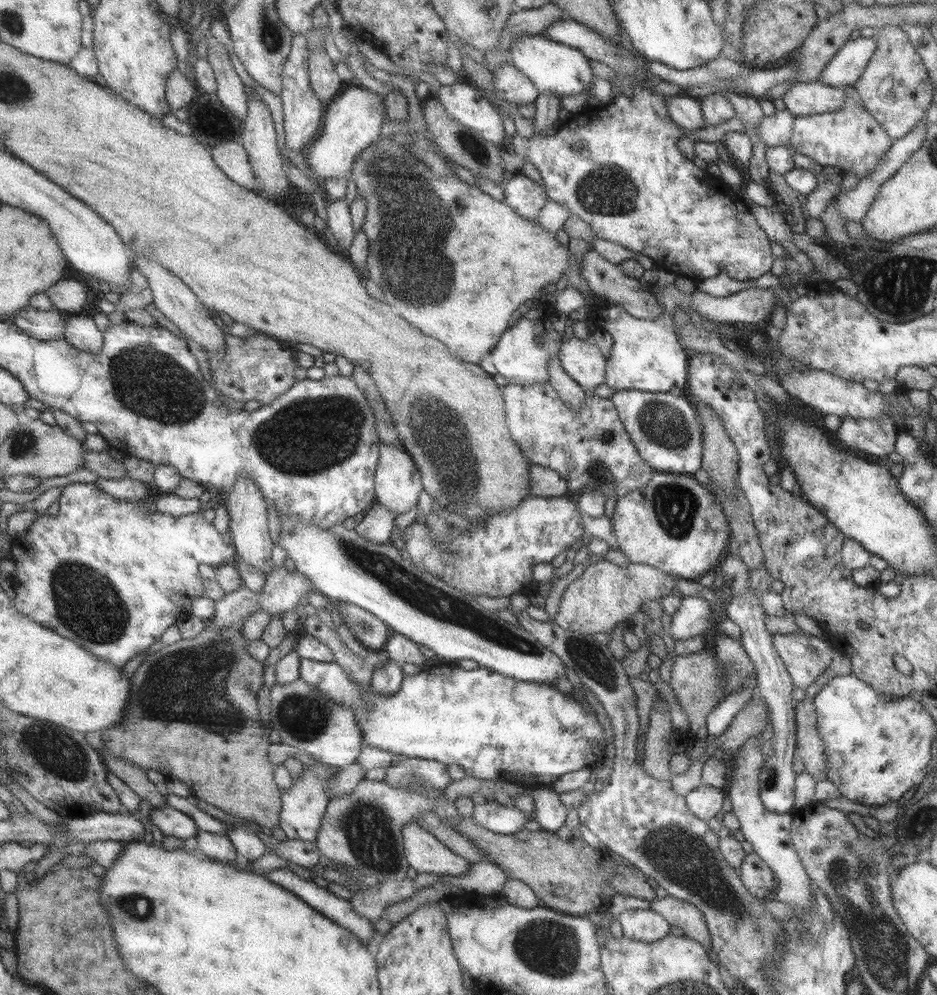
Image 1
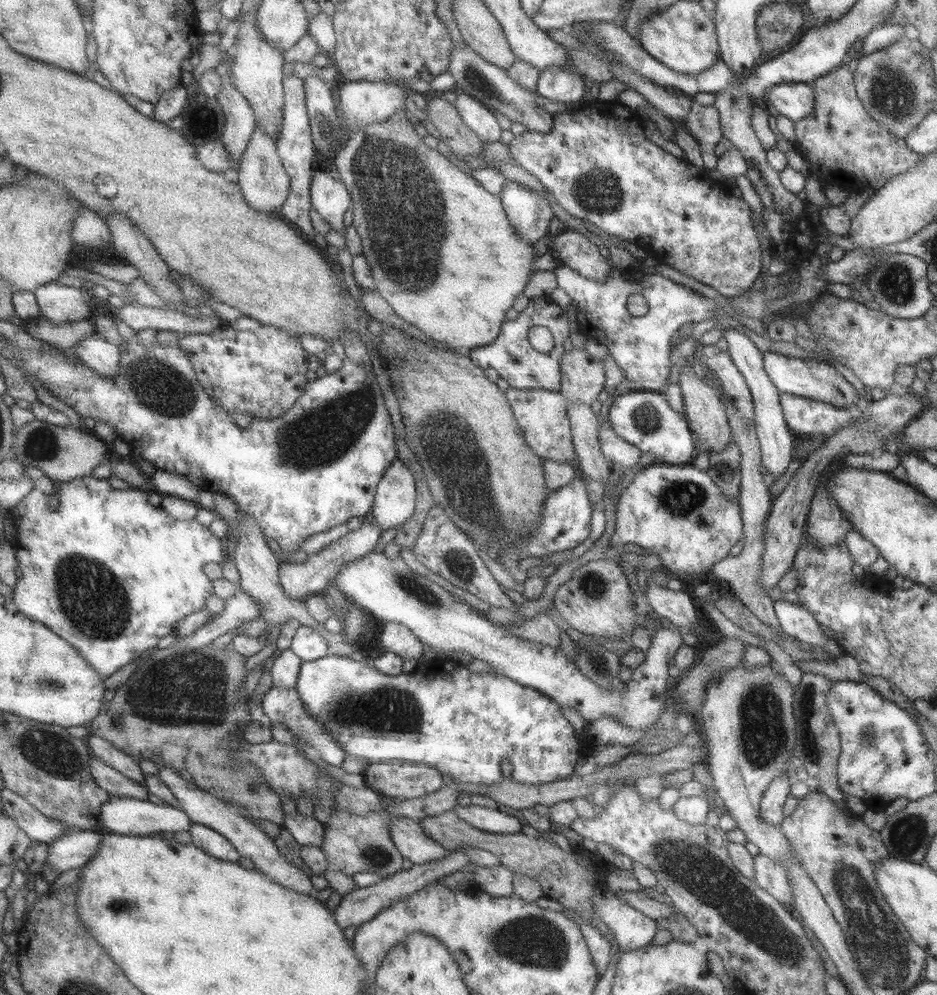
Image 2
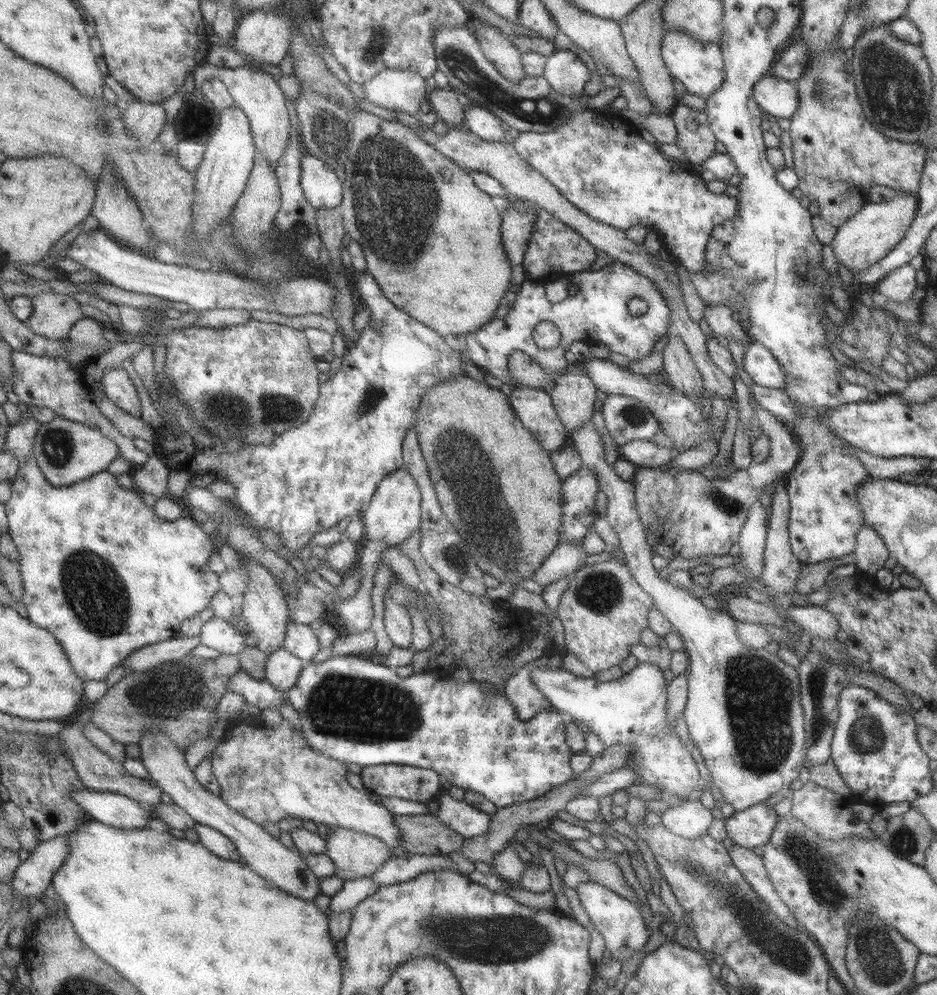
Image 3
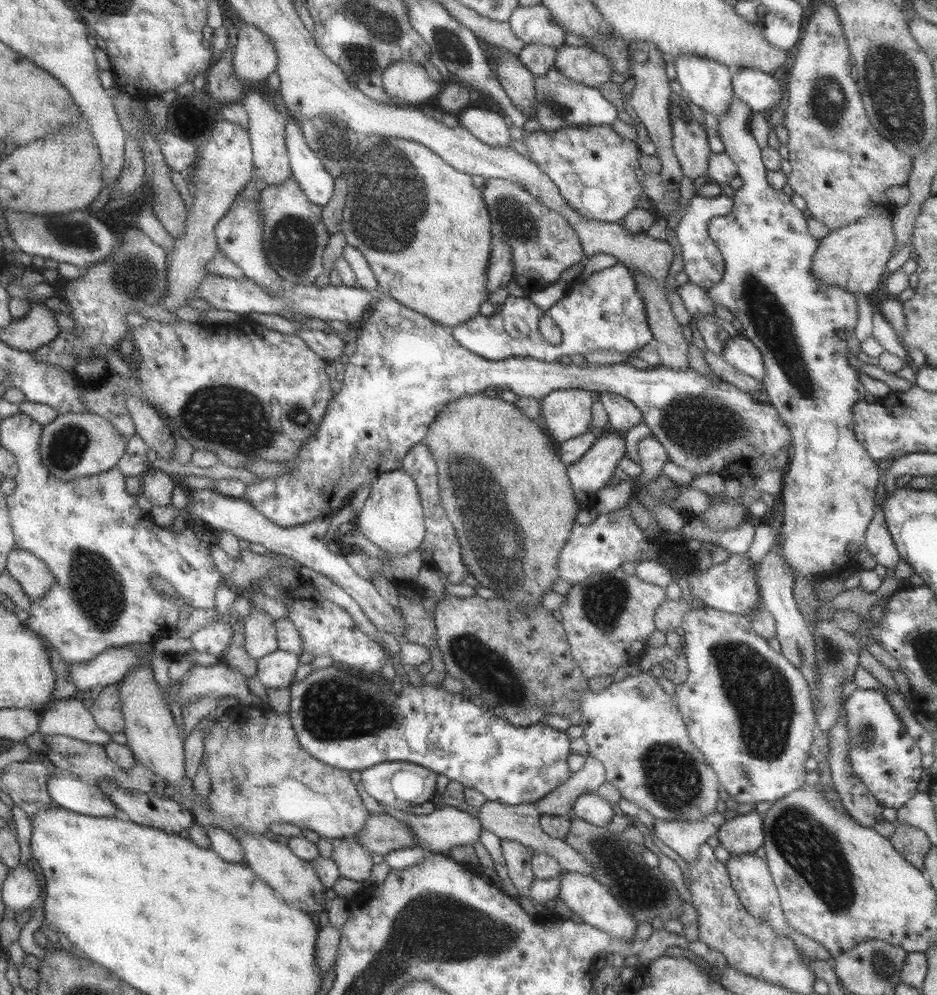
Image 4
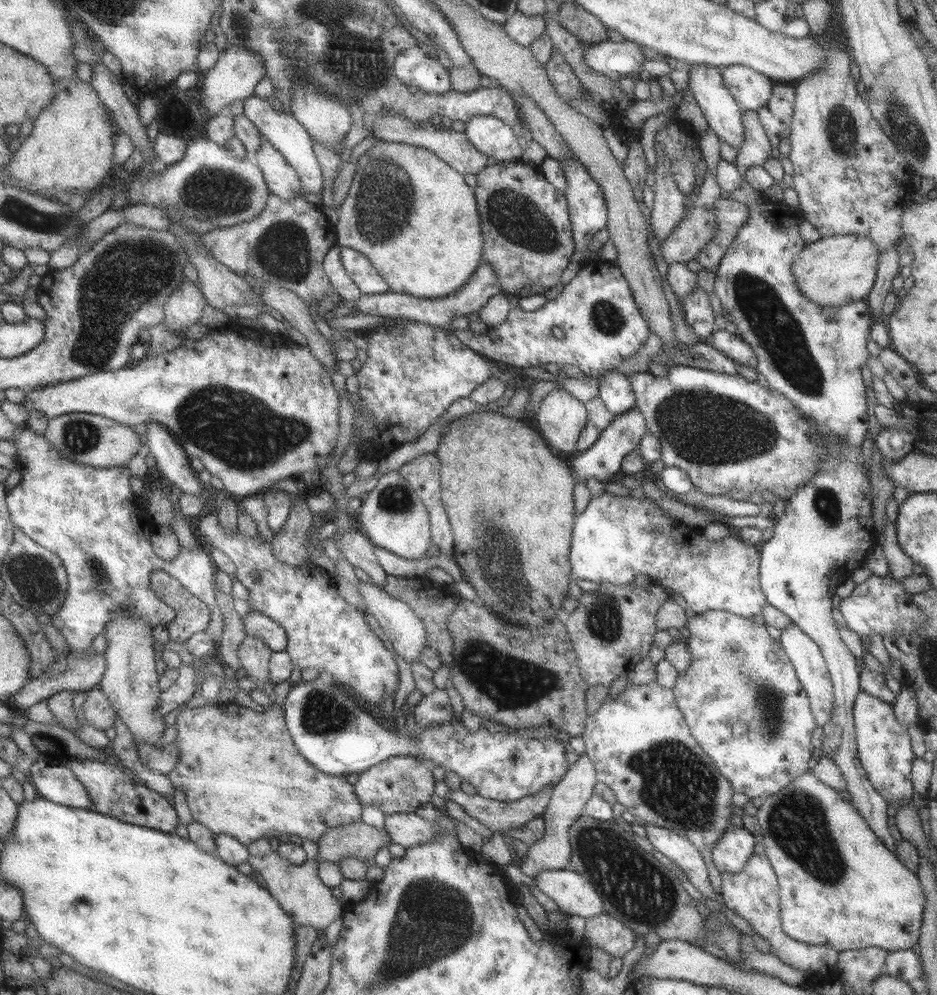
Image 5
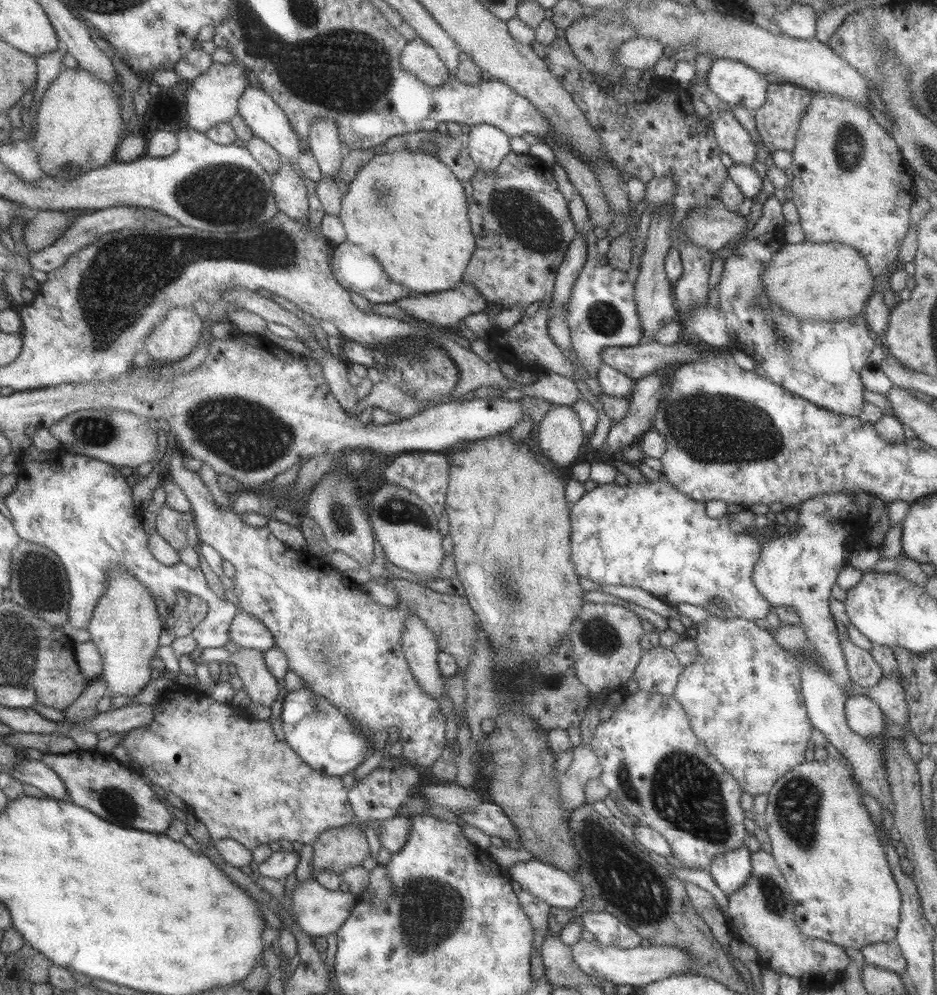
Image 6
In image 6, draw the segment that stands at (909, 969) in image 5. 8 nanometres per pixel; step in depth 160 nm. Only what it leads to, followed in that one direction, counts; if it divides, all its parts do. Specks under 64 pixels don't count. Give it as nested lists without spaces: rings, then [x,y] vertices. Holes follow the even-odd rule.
[[[893,940],[884,943],[866,944],[860,948],[865,963],[885,970],[891,970],[895,974],[905,971],[906,962],[901,956],[900,948]]]

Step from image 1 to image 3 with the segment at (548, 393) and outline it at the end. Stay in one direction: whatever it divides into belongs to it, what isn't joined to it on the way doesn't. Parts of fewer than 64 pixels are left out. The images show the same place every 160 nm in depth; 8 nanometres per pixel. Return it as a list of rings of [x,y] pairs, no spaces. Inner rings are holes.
[[[515,386],[508,395],[508,401],[522,425],[535,435],[548,453],[568,442],[566,430],[551,406],[546,391]],[[638,440],[635,444],[620,446],[619,457],[641,468],[660,468],[667,466],[670,457],[674,456],[667,447],[658,446],[653,440]]]

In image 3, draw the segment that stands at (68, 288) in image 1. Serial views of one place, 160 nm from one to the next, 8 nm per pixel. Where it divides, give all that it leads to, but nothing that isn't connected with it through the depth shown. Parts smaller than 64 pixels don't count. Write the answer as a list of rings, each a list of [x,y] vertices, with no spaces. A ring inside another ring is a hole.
[[[41,293],[33,302],[34,313],[27,323],[35,334],[43,338],[66,338],[70,326],[84,316],[79,310],[79,303],[69,295]]]

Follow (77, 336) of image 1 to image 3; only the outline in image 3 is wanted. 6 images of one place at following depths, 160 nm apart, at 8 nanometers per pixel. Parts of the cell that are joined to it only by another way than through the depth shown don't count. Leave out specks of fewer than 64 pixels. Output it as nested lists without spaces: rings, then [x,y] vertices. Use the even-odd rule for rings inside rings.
[[[121,366],[109,367],[101,377],[101,384],[105,396],[117,408],[121,408],[123,412],[135,416],[135,418],[140,417],[139,398],[125,369]]]

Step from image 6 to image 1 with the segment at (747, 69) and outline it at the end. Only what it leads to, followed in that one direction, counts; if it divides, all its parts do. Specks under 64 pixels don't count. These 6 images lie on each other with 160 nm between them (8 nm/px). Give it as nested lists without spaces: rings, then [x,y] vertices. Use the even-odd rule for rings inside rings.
[[[793,82],[780,96],[781,107],[796,118],[809,118],[811,114],[834,111],[841,108],[846,96],[839,87],[823,82]]]

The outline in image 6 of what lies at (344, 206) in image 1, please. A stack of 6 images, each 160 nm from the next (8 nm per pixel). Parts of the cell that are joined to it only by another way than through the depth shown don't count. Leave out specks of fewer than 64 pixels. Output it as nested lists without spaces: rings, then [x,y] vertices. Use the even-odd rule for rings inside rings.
[[[247,85],[238,96],[237,112],[244,124],[250,128],[252,136],[264,140],[271,148],[274,148],[282,160],[290,158],[296,160],[305,178],[313,182],[320,180],[320,168],[313,158],[309,148],[304,148],[298,136],[291,130],[285,113],[277,106],[277,103],[260,86]]]

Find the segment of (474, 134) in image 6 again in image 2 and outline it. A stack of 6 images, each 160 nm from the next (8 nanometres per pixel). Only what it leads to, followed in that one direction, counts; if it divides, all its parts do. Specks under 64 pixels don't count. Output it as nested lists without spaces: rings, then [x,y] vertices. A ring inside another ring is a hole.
[[[457,93],[457,98],[453,102],[454,107],[458,110],[462,121],[483,141],[495,142],[501,136],[501,127],[495,116],[484,104],[475,100],[468,94]]]

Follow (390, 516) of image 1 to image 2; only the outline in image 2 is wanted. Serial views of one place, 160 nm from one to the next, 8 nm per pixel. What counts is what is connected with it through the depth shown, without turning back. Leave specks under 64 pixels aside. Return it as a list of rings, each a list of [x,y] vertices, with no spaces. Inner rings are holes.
[[[365,516],[361,526],[357,530],[349,531],[344,536],[337,540],[331,541],[322,549],[315,553],[308,555],[303,562],[289,563],[289,561],[282,560],[278,568],[278,577],[280,578],[283,590],[294,599],[303,600],[307,595],[313,593],[323,593],[327,584],[331,584],[332,578],[337,576],[337,573],[348,562],[353,562],[365,554],[369,553],[373,547],[378,547],[378,538],[381,530],[377,528],[372,518]]]

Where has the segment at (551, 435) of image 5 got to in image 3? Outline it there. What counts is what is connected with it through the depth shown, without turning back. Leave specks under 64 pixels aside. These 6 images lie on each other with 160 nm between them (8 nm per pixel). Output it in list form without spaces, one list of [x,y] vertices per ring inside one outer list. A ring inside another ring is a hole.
[[[584,372],[561,374],[556,385],[548,387],[546,393],[567,436],[590,420],[595,404],[595,387]]]

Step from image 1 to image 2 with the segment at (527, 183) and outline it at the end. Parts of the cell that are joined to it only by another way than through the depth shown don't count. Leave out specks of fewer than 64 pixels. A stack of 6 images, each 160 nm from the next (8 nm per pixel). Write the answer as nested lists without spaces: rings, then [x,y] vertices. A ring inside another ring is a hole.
[[[506,181],[500,193],[500,201],[509,225],[521,241],[536,246],[554,218],[547,200],[522,184]]]

